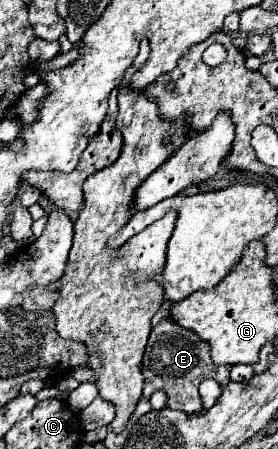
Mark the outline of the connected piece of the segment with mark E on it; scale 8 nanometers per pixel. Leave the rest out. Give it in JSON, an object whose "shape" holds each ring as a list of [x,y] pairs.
{"shape":[[[163,319],[159,325],[153,327],[145,357],[143,357],[143,377],[145,377],[145,387],[143,387],[143,397],[151,397],[153,391],[163,389],[167,393],[167,405],[171,409],[179,409],[185,413],[197,413],[199,411],[199,383],[201,379],[213,377],[217,383],[227,385],[231,365],[215,365],[211,359],[211,345],[201,341],[193,331],[177,325],[175,321]]]}

